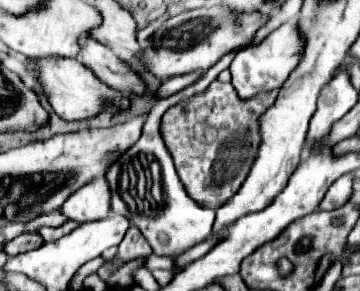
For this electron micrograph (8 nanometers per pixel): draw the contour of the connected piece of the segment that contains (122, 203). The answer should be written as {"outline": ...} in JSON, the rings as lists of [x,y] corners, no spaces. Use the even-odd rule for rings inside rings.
{"outline":[[[238,50],[228,52],[226,56],[222,56],[222,60],[216,62],[212,68],[208,68],[194,84],[190,84],[184,90],[161,99],[152,108],[152,112],[150,112],[150,116],[148,116],[148,120],[144,124],[144,132],[142,132],[140,140],[136,144],[132,144],[106,170],[106,180],[108,180],[108,186],[110,186],[110,194],[112,194],[112,210],[116,214],[126,216],[130,220],[130,224],[138,226],[156,254],[166,254],[166,256],[182,254],[190,246],[206,240],[210,236],[212,224],[214,224],[214,210],[202,208],[200,204],[196,204],[186,194],[184,184],[180,182],[180,178],[176,174],[174,162],[172,162],[166,146],[164,146],[164,142],[160,138],[160,130],[158,130],[160,118],[170,106],[204,92],[216,80],[216,76],[230,66],[230,62],[234,60],[236,52]]]}

